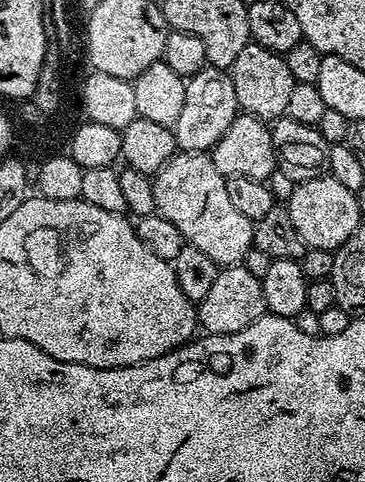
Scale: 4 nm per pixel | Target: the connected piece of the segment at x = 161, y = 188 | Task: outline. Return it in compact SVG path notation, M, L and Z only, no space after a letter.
M177 151L176 155L162 166L162 170L157 172L153 181L155 211L159 212L162 218L174 222L182 234L185 244L198 246L198 250L203 250L208 257L214 258L214 262L221 266L238 264L243 261L248 250L252 248L252 225L253 221L246 218L246 214L241 214L230 202L230 194L226 194L226 178L214 166L211 155L199 152Z

